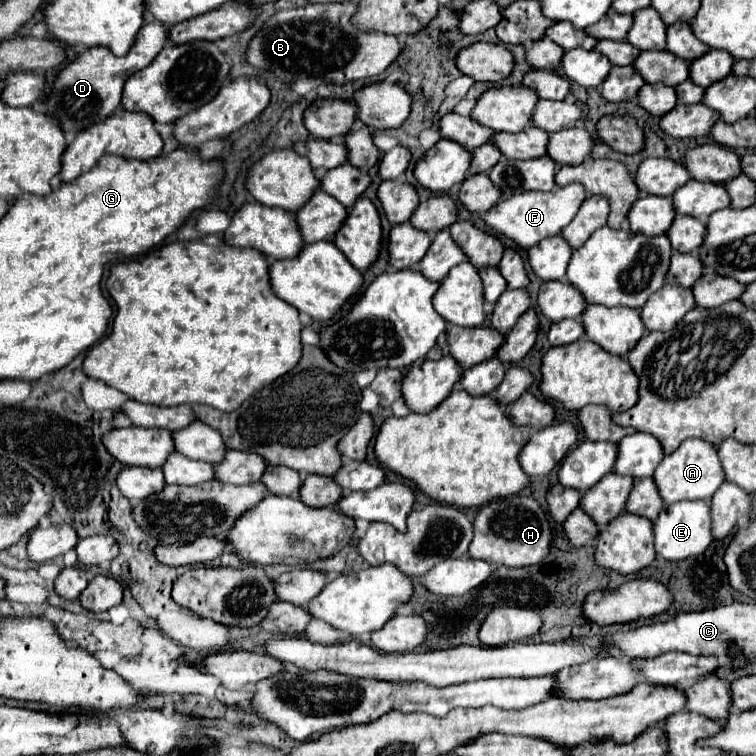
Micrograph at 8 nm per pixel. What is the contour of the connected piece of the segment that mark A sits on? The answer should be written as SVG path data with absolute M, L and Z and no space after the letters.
M685 440L673 454L665 456L653 474L659 494L665 504L673 504L679 500L709 500L715 490L725 482L725 472L717 454L717 448L705 440Z

